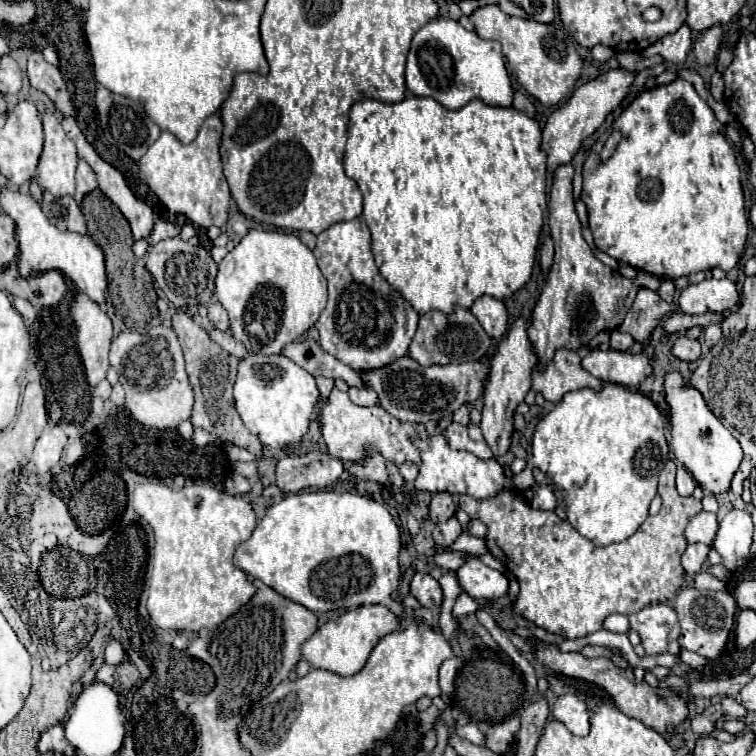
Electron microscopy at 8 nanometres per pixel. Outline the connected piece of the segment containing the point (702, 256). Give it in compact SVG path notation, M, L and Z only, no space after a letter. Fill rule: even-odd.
M674 79L668 85L662 87L652 87L652 89L644 89L624 111L622 115L614 121L612 129L618 129L622 133L622 141L618 143L616 151L612 153L612 157L608 157L606 161L600 161L600 151L608 139L608 133L602 133L596 141L596 145L590 151L590 157L584 163L584 187L582 187L582 201L588 207L588 217L590 217L590 231L594 235L594 243L600 251L608 253L610 257L614 257L616 261L622 261L626 265L632 265L640 271L646 271L650 275L656 275L658 279L678 279L682 275L690 275L690 273L698 273L698 271L706 271L706 269L714 269L720 267L722 271L730 271L738 265L740 255L744 251L746 245L746 237L748 237L748 217L746 217L746 209L744 209L744 193L742 193L742 185L740 185L740 167L736 161L736 153L734 147L730 145L730 141L722 135L722 123L714 117L714 111L706 105L706 101L702 101L696 93L696 89L692 87L692 83L684 81L684 79Z

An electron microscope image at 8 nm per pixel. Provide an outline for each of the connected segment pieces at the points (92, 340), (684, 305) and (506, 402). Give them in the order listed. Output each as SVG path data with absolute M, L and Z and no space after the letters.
M78 291L70 303L70 315L76 325L76 345L82 355L90 387L106 379L108 349L112 343L112 321L86 293Z
M704 279L702 283L688 285L686 289L682 289L682 295L678 301L682 313L688 313L688 315L702 315L708 311L724 313L724 311L730 311L732 307L736 307L736 303L738 303L738 291L730 279Z
M518 319L512 325L512 329L502 337L498 351L492 357L492 375L488 379L488 387L484 389L484 409L482 409L480 429L494 457L502 457L508 453L514 433L514 411L524 401L530 389L530 375L534 371L536 359L532 359L532 347L528 347L526 329L528 329L528 321Z

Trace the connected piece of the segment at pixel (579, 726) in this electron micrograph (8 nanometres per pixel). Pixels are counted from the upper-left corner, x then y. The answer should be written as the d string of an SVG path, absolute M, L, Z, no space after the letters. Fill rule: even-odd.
M564 693L556 699L552 707L552 715L566 725L566 729L574 735L588 735L590 733L590 717L586 703L576 697L574 693Z

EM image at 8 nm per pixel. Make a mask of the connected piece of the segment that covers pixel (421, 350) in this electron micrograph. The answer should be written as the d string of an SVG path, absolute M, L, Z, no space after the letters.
M456 307L454 313L446 315L440 311L428 311L420 317L418 331L414 335L414 341L410 345L410 357L416 359L422 367L430 365L448 365L448 363L466 363L466 361L478 361L488 353L492 347L492 339L486 335L486 347L484 347L484 329L478 323L478 319L470 313L470 309Z

